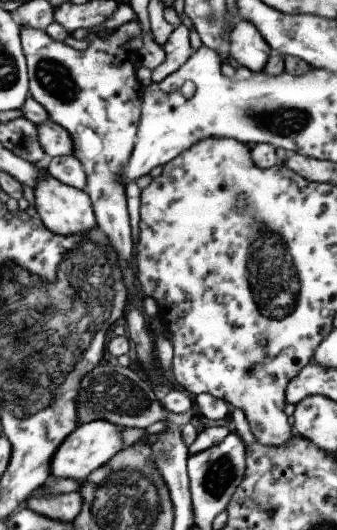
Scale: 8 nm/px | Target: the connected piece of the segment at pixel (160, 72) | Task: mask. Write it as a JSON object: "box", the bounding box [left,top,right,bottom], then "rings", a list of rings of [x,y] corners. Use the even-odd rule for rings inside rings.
{"box":[152,24,193,84],"rings":[[[181,24],[179,28],[175,28],[165,42],[163,50],[165,62],[152,71],[152,83],[159,84],[159,82],[165,80],[169,74],[179,70],[193,55],[193,48],[190,44],[190,30],[187,29],[187,26]]]}

